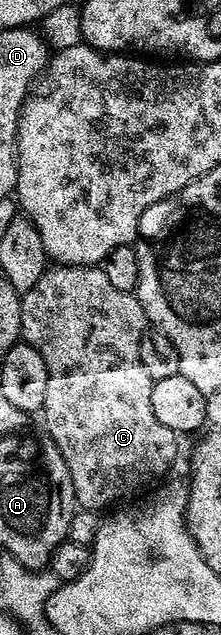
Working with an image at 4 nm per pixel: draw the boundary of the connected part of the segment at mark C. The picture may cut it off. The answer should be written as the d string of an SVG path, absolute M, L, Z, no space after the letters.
M50 265L40 281L24 292L21 301L22 339L44 357L48 369L48 389L44 392L40 418L46 422L45 434L60 449L68 465L77 506L101 512L102 507L113 508L117 499L161 480L178 455L179 436L168 425L160 425L152 409L155 379L148 377L140 362L140 337L148 324L137 294L115 289L101 266Z

